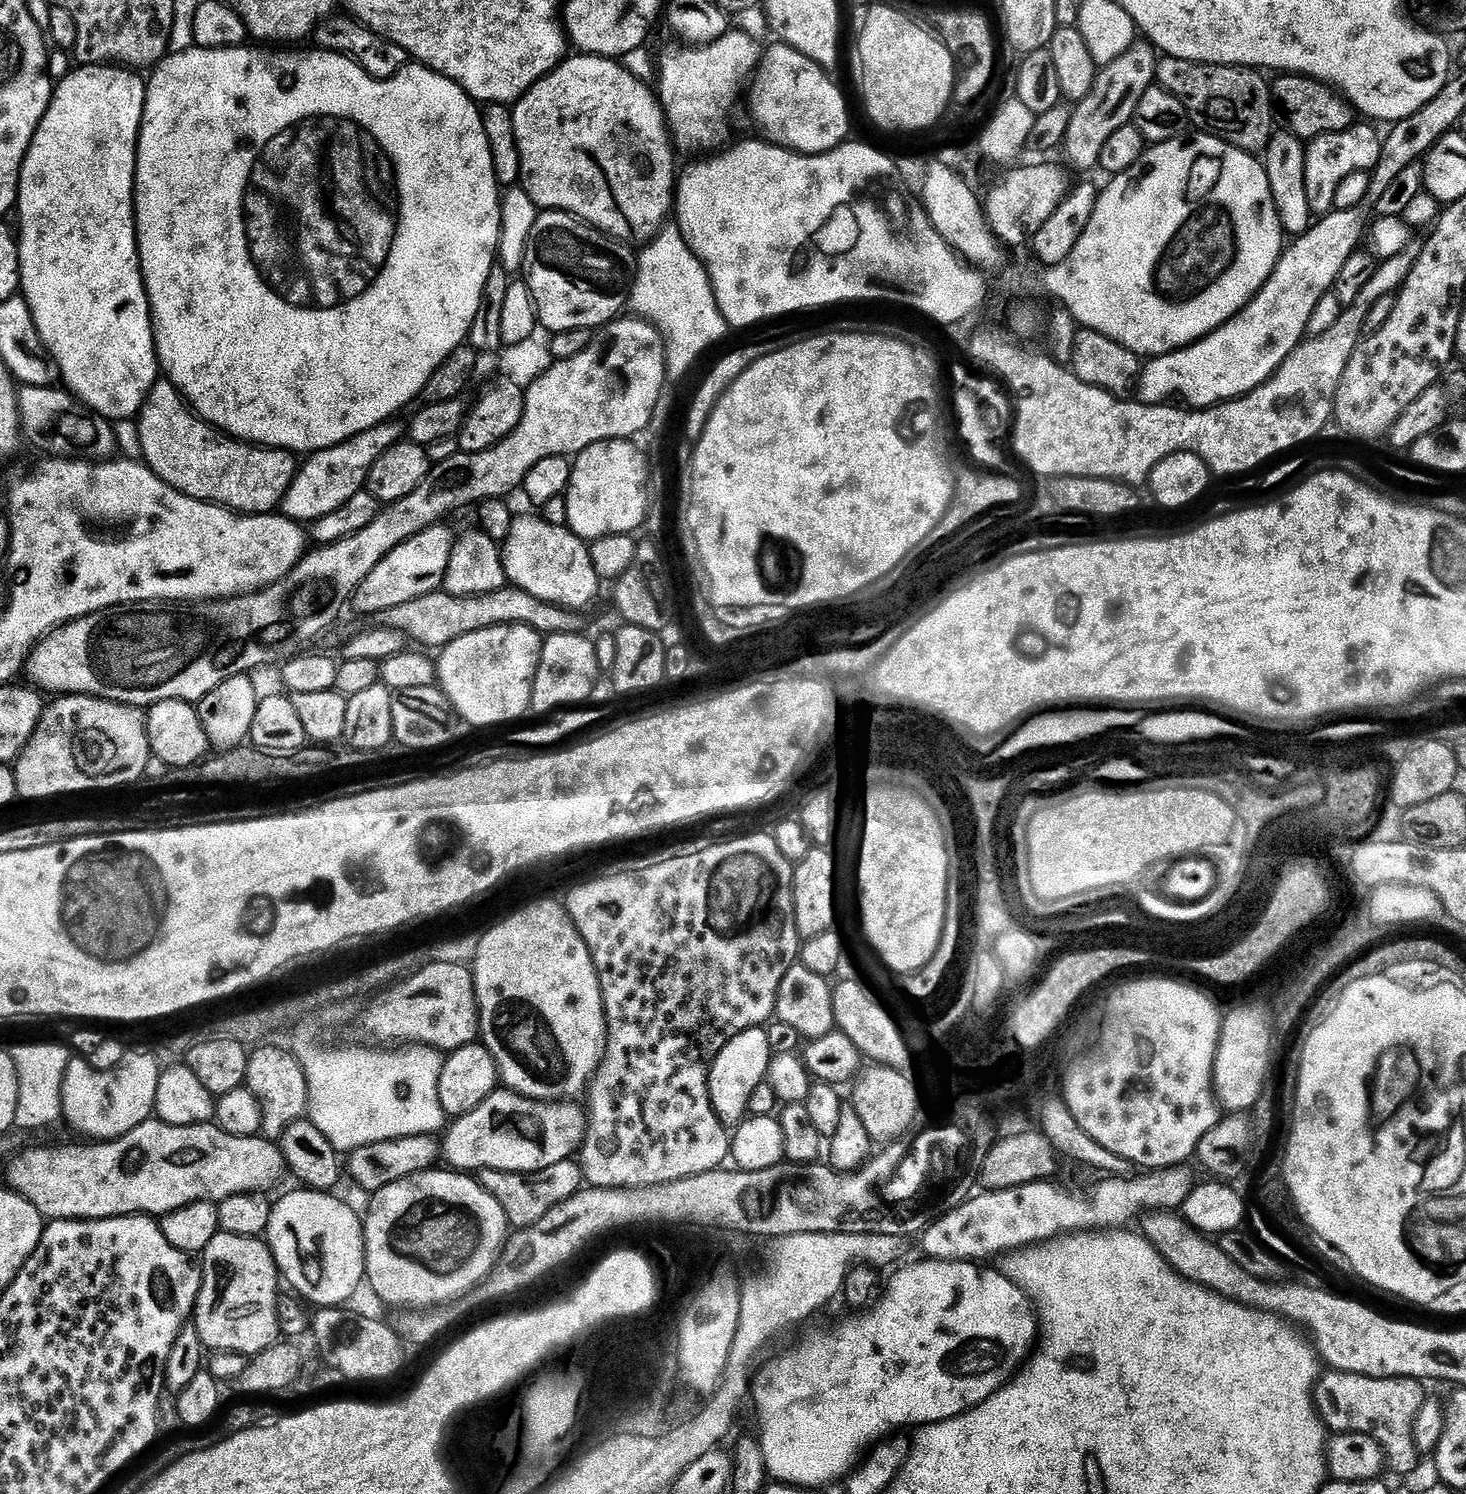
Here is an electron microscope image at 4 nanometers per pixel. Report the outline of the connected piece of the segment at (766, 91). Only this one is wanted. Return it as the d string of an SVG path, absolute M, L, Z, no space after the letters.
M776 42L769 52L767 49L756 76L762 84L752 92L752 112L764 123L763 135L771 143L790 148L793 152L803 152L805 156L821 156L824 152L832 152L849 139L852 116L848 113L848 100L844 97L843 90L828 76L831 75L819 64L788 43Z

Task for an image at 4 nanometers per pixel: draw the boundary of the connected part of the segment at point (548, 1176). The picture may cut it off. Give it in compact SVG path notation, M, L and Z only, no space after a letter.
M575 1159L554 1162L546 1170L537 1172L489 1172L479 1173L478 1179L489 1192L495 1193L507 1210L509 1219L518 1226L535 1226L550 1210L575 1195L585 1187L584 1172Z

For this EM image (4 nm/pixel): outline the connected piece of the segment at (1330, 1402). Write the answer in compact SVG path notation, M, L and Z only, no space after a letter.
M1328 1370L1316 1381L1316 1411L1329 1429L1365 1432L1374 1437L1384 1447L1387 1467L1406 1477L1422 1462L1414 1430L1415 1420L1426 1399L1424 1388L1421 1381L1411 1376L1363 1376Z

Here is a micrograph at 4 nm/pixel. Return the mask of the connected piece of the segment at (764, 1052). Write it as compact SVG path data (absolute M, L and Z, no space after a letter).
M765 1027L747 1029L734 1036L718 1053L710 1068L709 1092L715 1112L726 1126L737 1125L747 1117L754 1094L769 1075L773 1057L771 1033Z

